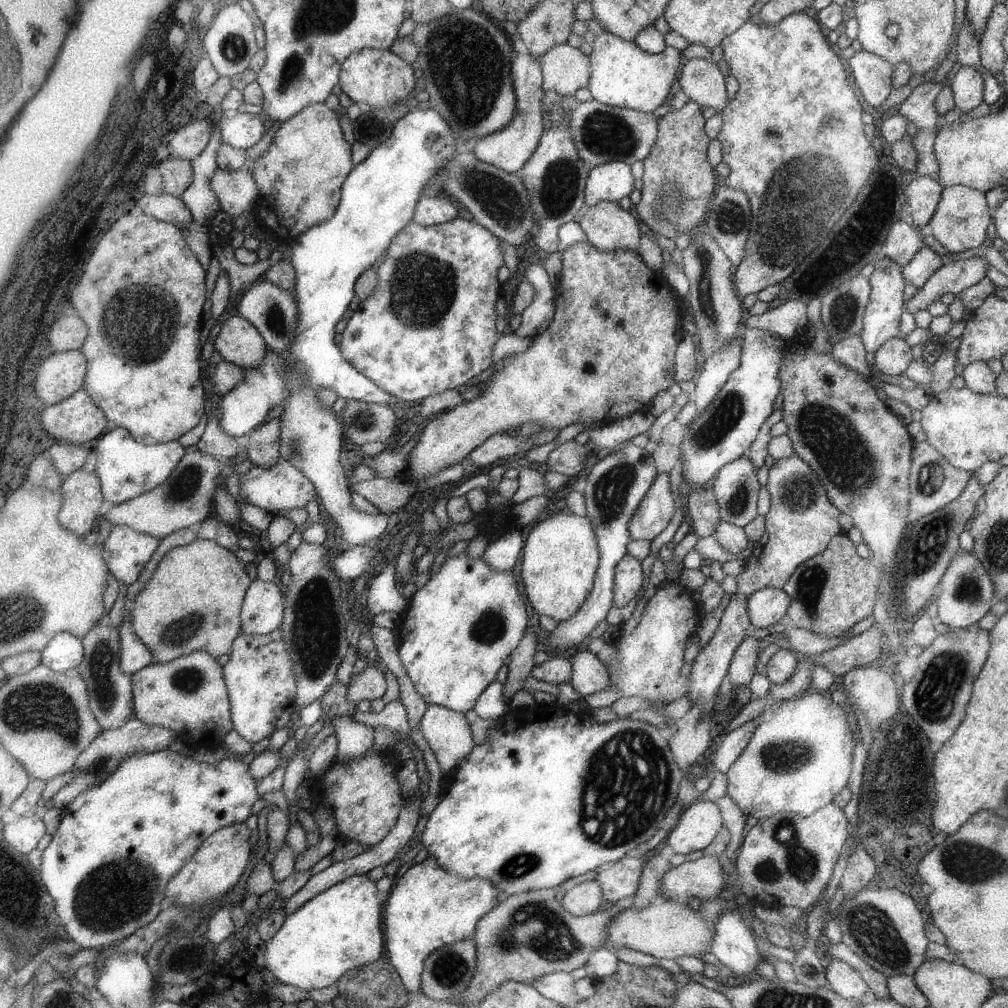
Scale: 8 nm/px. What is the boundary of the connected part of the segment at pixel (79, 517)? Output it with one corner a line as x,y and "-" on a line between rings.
91,465
76,470
64,480
61,492
64,505
59,515
60,523
84,537
97,527
106,507
99,475

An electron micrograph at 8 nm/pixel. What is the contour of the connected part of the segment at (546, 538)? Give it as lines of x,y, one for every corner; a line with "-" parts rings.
562,512
524,530
521,555
521,582
525,596
537,615
544,614
557,622
573,616
585,602
597,575
598,541
589,517

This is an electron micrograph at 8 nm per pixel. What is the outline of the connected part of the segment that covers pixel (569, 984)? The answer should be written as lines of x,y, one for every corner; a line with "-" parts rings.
561,971
537,977
532,980
531,984
541,996
547,997
557,1004
570,1005
575,999
573,982
574,978
570,973

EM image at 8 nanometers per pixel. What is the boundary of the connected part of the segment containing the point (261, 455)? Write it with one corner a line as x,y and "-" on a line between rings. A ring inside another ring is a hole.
277,417
249,433
247,454
253,465
270,469
280,461
281,431
282,418

